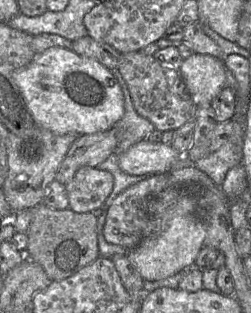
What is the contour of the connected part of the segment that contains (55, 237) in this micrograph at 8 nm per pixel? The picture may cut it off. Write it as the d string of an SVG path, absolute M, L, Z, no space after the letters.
M40 203L29 209L28 246L25 257L39 264L51 281L66 279L91 264L100 255L98 250L97 216L77 213L67 208L54 210Z

